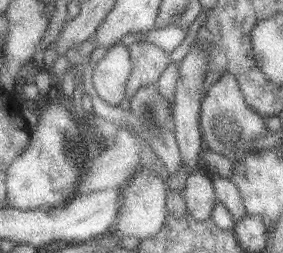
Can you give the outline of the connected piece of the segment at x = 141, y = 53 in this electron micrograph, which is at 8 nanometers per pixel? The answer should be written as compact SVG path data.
M146 41L129 44L126 48L131 68L125 83L124 98L129 98L140 86L157 81L169 63L169 53Z

